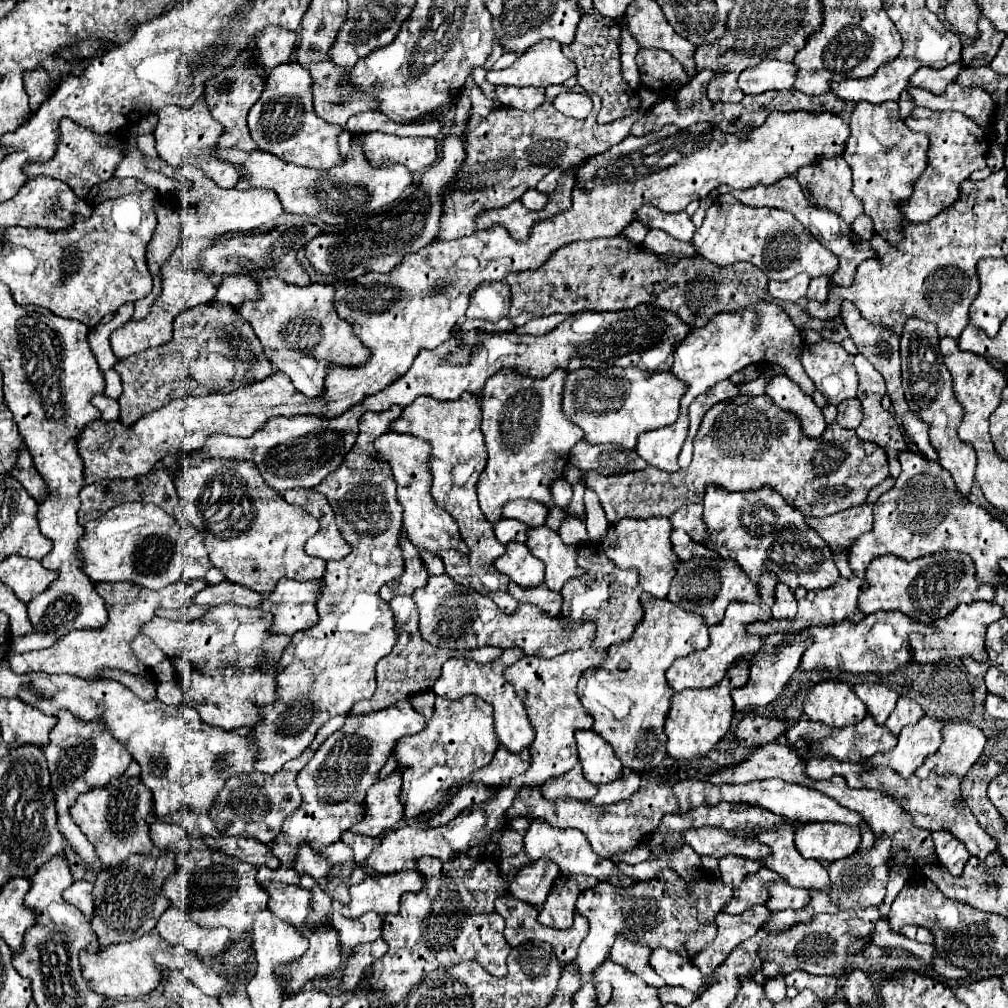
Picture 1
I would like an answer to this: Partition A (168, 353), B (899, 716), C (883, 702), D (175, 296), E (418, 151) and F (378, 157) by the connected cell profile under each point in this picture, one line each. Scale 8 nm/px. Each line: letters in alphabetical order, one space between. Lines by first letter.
A
B
C
D
E F

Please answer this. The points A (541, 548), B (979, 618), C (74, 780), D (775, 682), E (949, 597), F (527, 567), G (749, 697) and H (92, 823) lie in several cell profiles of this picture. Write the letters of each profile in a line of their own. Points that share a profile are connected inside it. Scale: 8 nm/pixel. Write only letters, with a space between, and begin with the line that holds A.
A
B
C
D G
E
F
H

